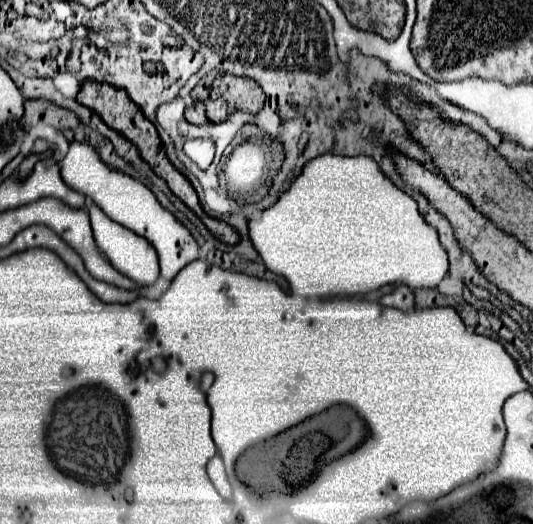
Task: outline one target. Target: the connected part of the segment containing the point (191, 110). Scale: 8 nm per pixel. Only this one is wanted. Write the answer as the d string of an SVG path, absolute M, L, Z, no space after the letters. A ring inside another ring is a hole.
M196 101L193 105L185 109L185 119L196 126L202 126L208 122L205 105L201 101Z

